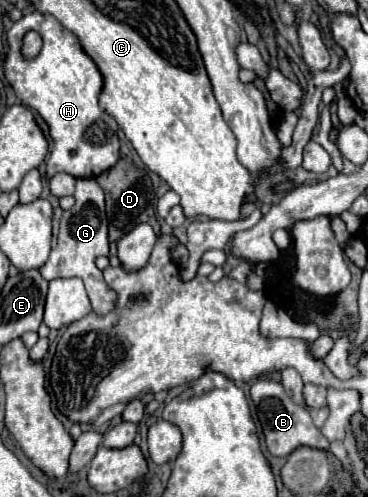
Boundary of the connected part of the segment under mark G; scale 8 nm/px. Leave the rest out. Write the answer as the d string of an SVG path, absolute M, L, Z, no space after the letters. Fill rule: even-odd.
M77 178L75 188L75 206L65 210L59 226L57 248L51 250L49 260L39 268L45 280L53 278L71 278L77 276L85 282L85 290L91 300L91 308L97 314L107 314L115 304L115 292L111 292L101 276L101 270L95 266L97 256L107 256L109 238L107 238L107 214L105 214L105 194L95 178Z

